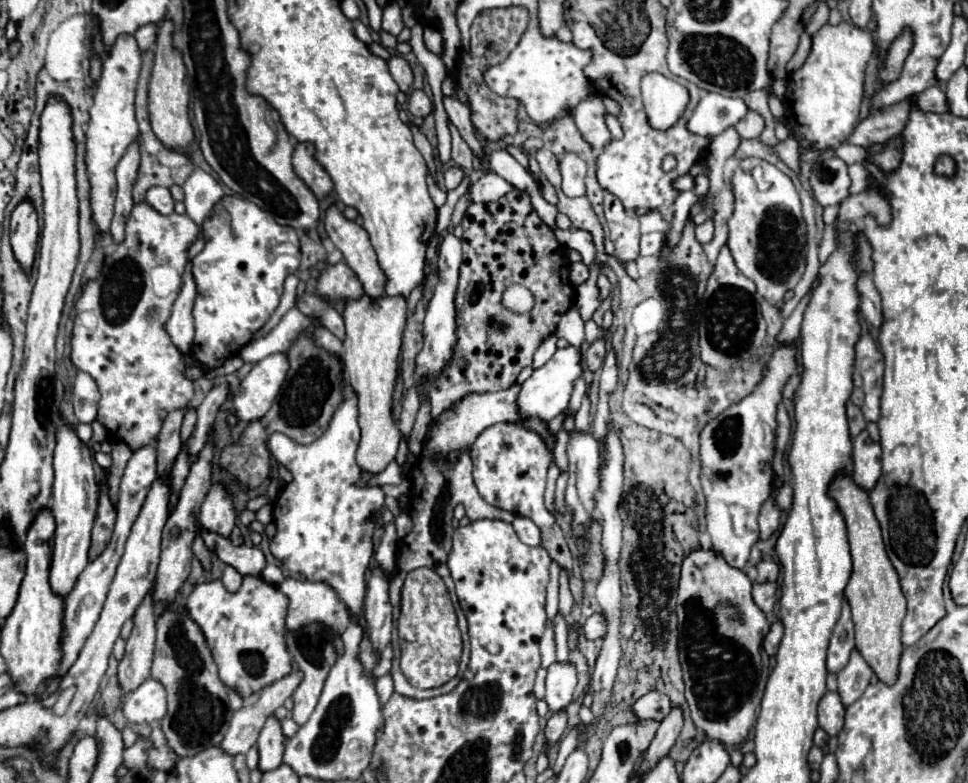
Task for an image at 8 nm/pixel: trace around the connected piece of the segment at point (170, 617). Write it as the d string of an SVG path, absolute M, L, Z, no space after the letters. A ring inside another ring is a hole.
M166 607L158 619L156 619L156 649L154 649L154 663L152 663L152 677L158 679L166 693L168 693L168 713L162 719L162 733L168 741L168 747L178 755L178 757L194 757L200 751L220 745L228 727L234 711L228 705L228 693L226 685L218 677L218 667L214 663L214 657L208 649L206 637L202 629L192 621L190 613L186 607Z

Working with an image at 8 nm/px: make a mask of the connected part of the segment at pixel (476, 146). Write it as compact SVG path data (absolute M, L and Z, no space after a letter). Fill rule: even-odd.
M454 95L444 97L444 107L446 107L448 119L456 125L456 129L458 129L460 135L462 135L462 139L470 145L470 149L472 149L476 155L482 155L482 143L480 143L480 141L476 139L476 135L474 135L468 107L466 107L462 101L458 101Z

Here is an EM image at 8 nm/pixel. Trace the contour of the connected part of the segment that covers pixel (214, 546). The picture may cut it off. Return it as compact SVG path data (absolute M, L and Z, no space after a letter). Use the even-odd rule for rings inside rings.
M200 529L200 537L206 543L206 547L210 551L214 551L226 565L232 565L242 577L246 575L260 575L260 571L266 565L264 553L258 547L248 547L248 545L232 545L230 539L208 531L208 529Z

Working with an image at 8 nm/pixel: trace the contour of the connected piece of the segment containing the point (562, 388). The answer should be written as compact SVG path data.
M574 345L558 349L546 365L542 365L540 369L534 369L532 377L522 383L522 391L518 395L518 407L520 407L522 419L540 417L544 421L550 421L556 415L560 415L566 409L568 401L570 401L570 395L572 395L572 389L574 389L574 381L582 373L584 373L584 367L582 367L580 349L574 347Z

